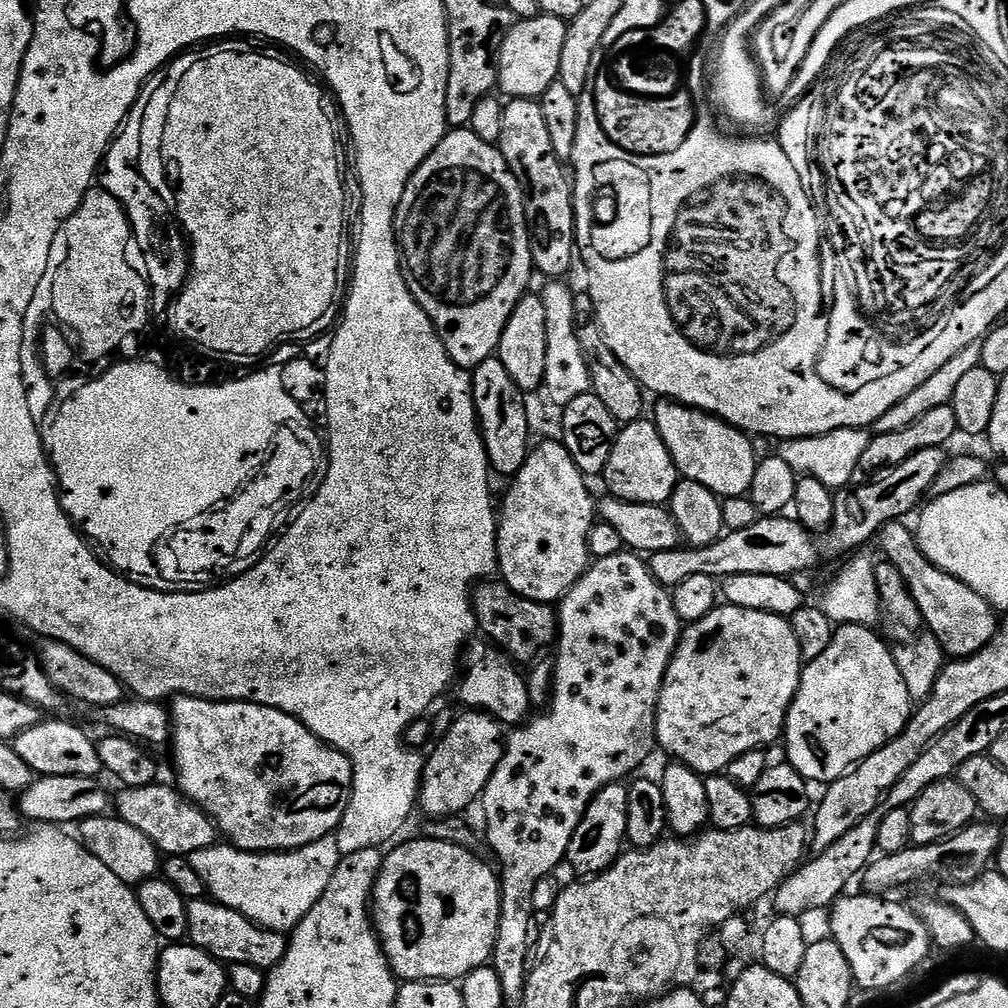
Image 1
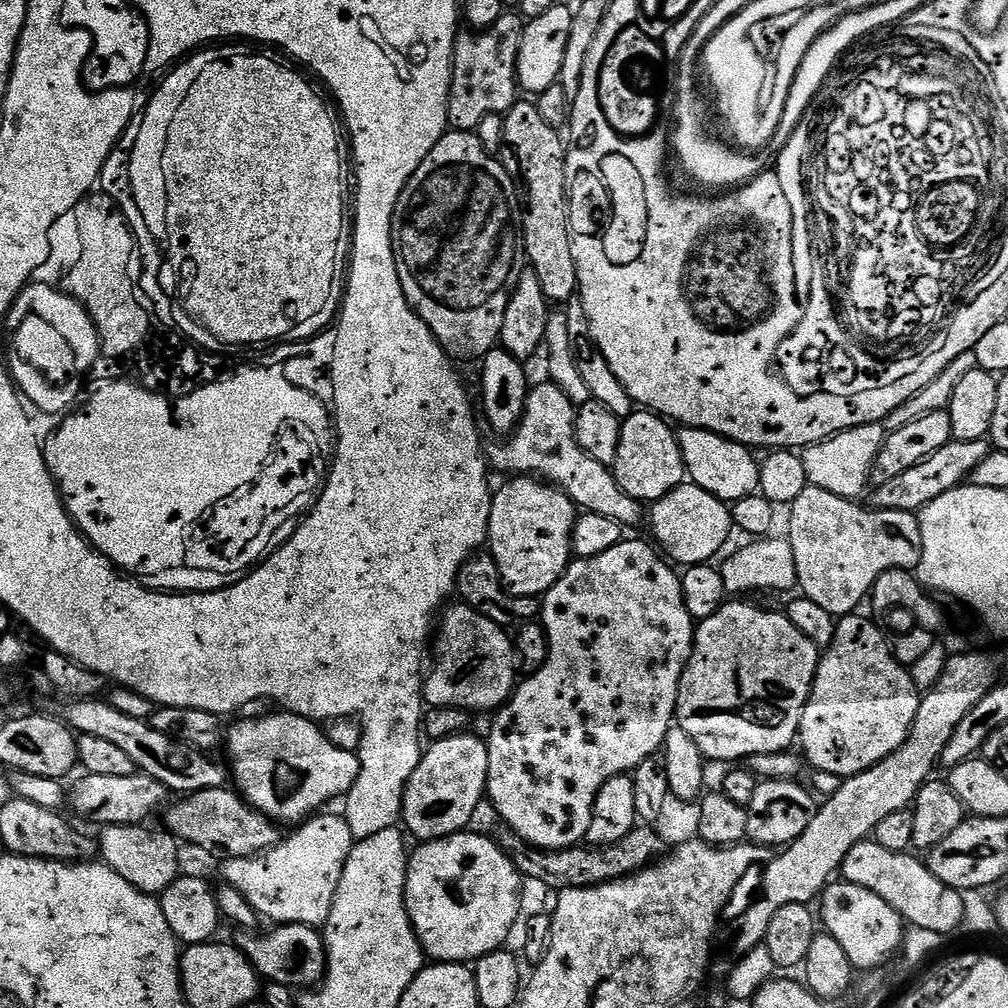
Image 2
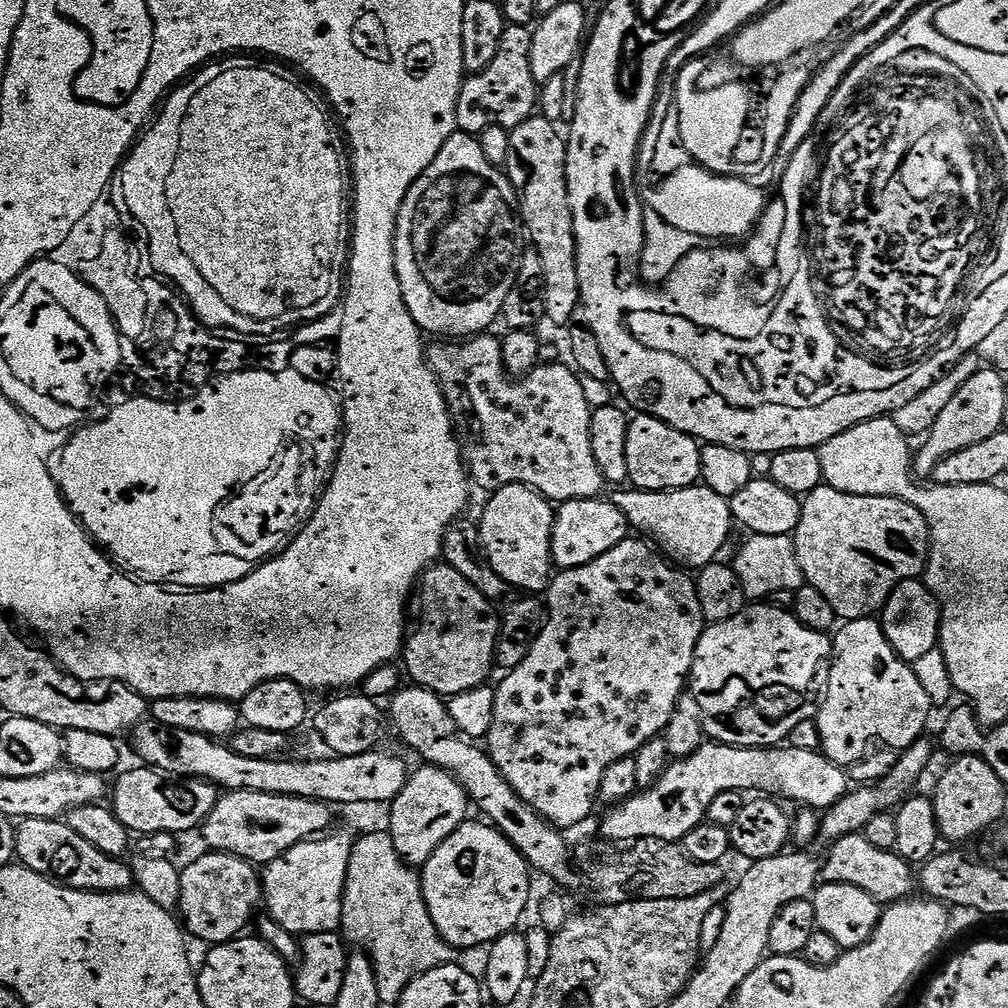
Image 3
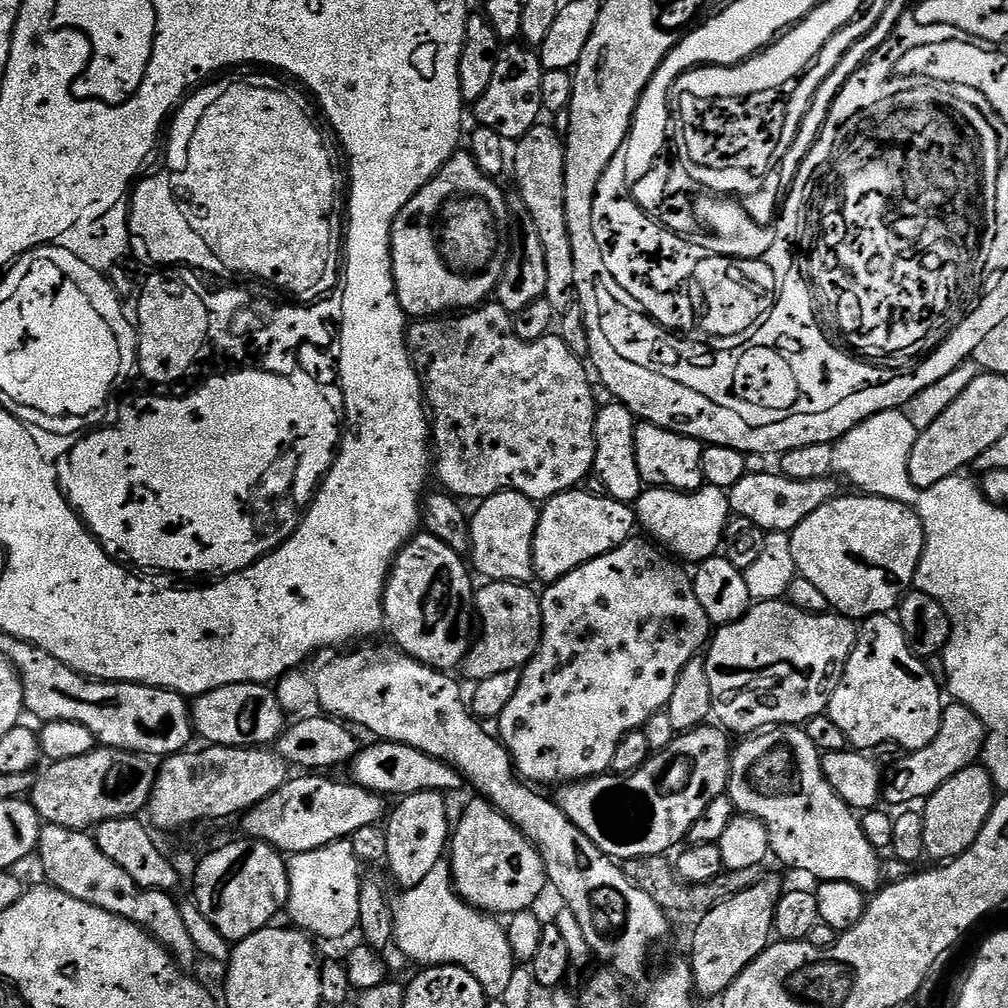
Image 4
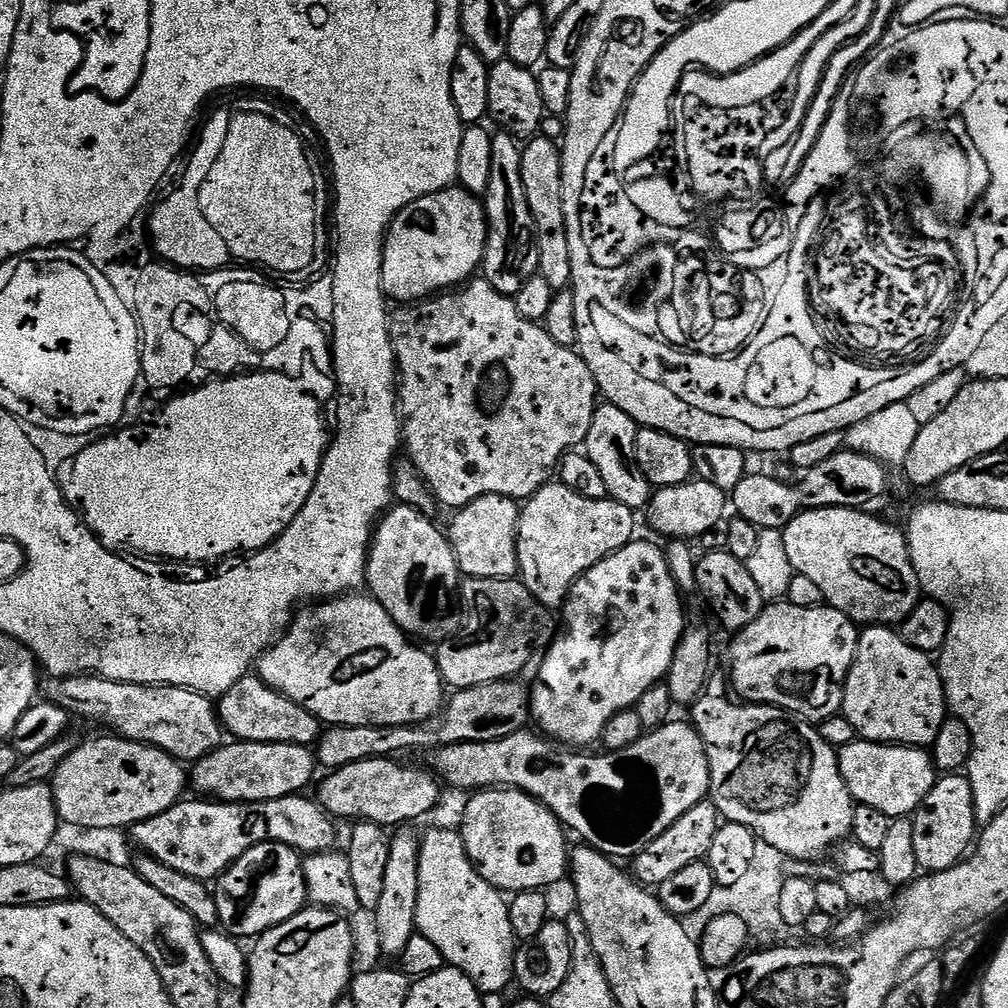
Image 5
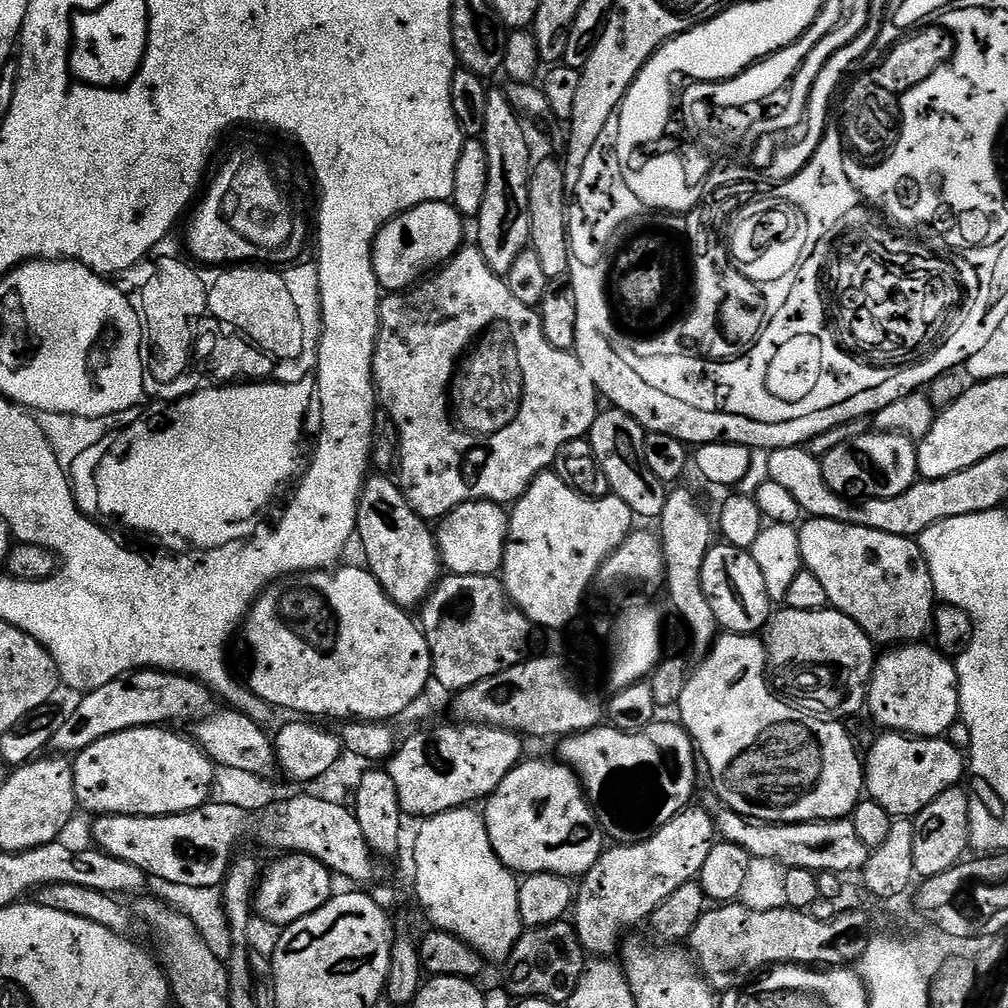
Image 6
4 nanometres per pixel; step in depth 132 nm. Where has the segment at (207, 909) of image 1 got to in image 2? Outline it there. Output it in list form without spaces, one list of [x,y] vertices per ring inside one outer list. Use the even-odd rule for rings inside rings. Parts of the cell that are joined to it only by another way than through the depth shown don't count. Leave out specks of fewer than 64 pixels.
[[[282,924],[271,929],[269,936],[252,936],[256,934],[244,934],[238,947],[244,953],[245,958],[252,963],[254,970],[265,981],[280,983],[293,990],[312,990],[323,981],[324,973],[328,970],[328,955],[324,949],[324,937],[316,928],[305,924]]]

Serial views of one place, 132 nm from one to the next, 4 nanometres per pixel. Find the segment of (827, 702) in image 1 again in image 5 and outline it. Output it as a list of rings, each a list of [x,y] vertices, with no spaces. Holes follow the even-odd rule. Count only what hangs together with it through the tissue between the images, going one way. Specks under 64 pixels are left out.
[[[868,626],[860,633],[856,657],[844,683],[842,716],[848,719],[855,735],[875,744],[907,744],[932,746],[946,719],[944,683],[937,661],[929,653],[918,650],[904,641],[903,635],[892,626]]]

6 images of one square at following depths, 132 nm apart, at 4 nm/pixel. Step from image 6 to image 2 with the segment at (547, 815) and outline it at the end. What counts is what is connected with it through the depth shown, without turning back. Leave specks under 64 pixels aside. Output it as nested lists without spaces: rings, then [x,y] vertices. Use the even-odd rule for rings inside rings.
[[[470,831],[456,832],[452,836],[443,836],[441,840],[429,840],[419,845],[420,849],[413,851],[408,857],[408,877],[406,878],[406,890],[404,901],[406,910],[410,914],[412,929],[416,931],[416,937],[420,940],[420,946],[424,949],[424,955],[429,961],[442,964],[468,964],[482,959],[486,954],[501,951],[508,940],[508,935],[513,935],[516,920],[519,919],[519,898],[522,877],[511,861],[509,853],[501,848],[491,835],[480,835]]]

